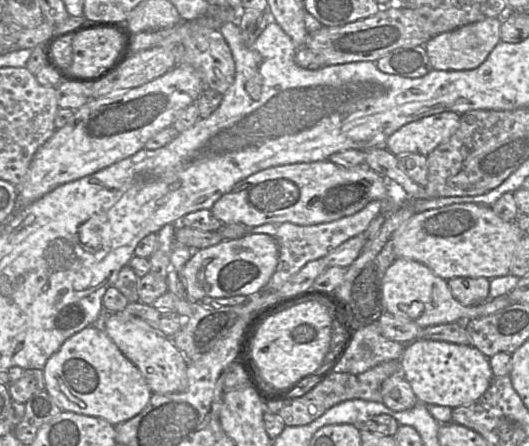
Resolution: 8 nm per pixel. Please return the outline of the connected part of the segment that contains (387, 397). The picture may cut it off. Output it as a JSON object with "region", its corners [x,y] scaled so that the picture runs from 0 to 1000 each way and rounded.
{"region":[[[760,825],[758,839],[743,839],[726,852],[720,865],[720,888],[726,908],[743,922],[766,922],[777,917],[792,901],[781,881],[775,861],[760,843]]]}

